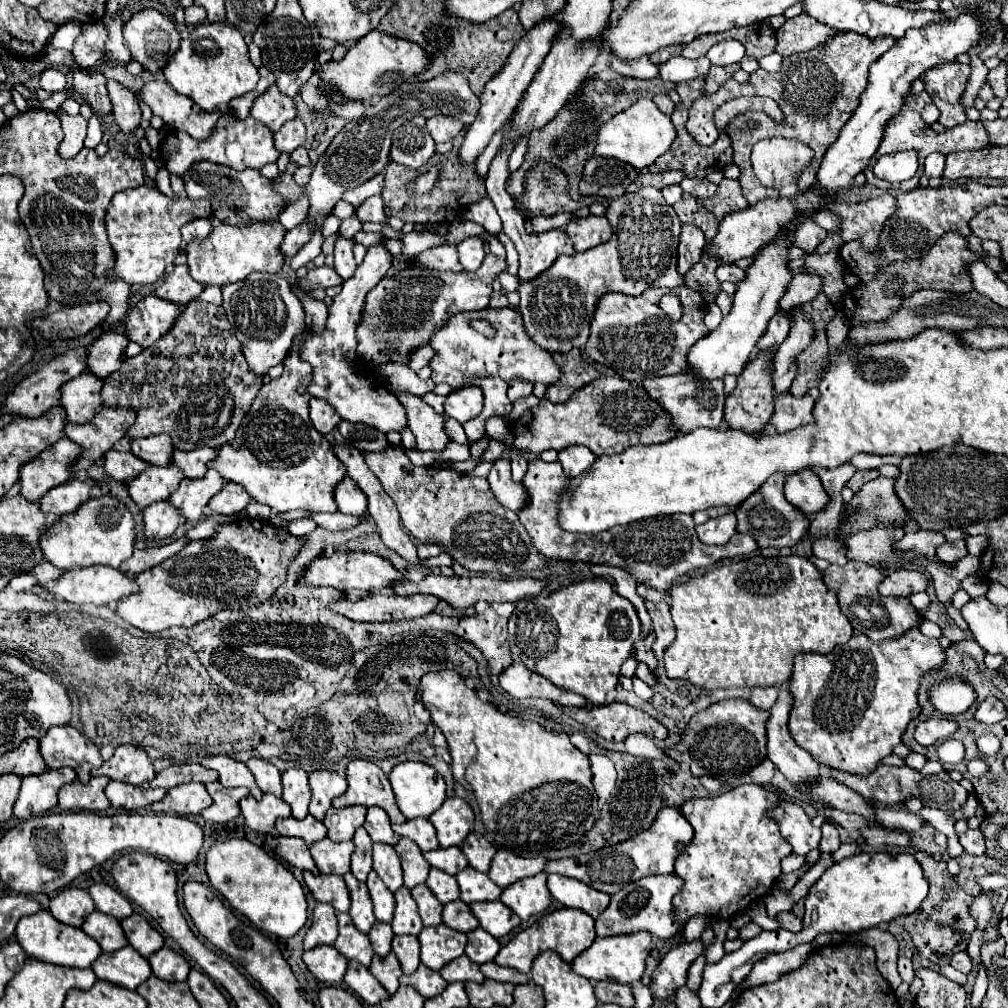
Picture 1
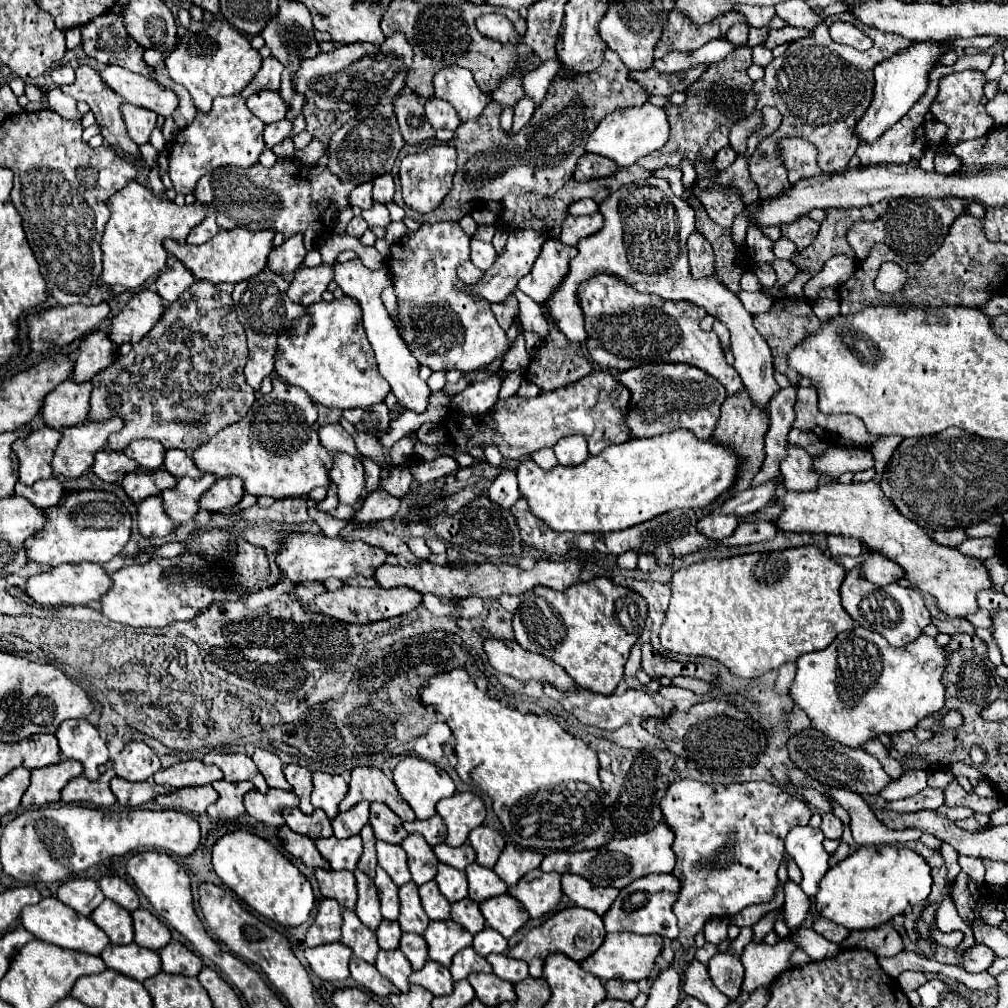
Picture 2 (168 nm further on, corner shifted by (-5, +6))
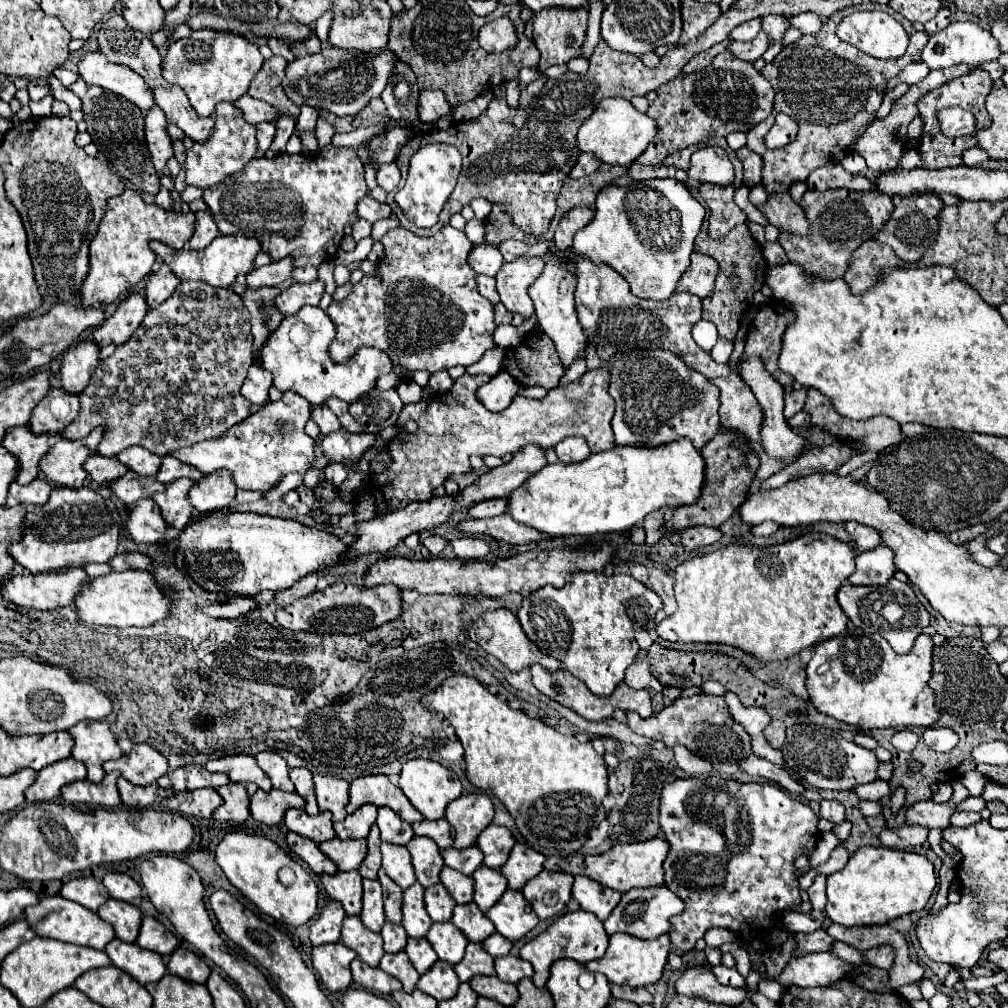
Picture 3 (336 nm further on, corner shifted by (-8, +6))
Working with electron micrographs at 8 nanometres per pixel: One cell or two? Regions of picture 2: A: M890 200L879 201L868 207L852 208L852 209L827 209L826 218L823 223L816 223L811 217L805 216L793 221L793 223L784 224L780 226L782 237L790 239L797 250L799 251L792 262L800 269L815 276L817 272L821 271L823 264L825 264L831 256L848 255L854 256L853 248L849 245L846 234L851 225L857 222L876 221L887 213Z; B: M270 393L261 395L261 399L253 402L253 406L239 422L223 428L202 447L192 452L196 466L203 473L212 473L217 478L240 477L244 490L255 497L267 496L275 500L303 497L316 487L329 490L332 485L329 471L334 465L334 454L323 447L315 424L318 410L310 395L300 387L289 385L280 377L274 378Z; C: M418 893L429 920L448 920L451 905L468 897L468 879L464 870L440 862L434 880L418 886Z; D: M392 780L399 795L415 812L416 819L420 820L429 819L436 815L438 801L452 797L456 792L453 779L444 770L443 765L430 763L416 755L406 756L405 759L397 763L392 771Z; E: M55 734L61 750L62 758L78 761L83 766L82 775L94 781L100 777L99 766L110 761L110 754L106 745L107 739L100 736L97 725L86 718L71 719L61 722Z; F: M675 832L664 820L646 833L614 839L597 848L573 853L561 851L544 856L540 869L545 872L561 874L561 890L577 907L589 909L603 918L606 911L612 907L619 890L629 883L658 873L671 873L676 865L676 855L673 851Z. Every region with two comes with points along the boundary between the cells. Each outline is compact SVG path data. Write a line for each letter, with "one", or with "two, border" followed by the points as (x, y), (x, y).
A: two, border (820, 223), (817, 234), (810, 244), (799, 251)
B: one
C: two, border (434, 880), (440, 893), (451, 904)
D: one
E: one
F: two, border (561, 874), (567, 872), (580, 874), (595, 885), (614, 886), (618, 890)

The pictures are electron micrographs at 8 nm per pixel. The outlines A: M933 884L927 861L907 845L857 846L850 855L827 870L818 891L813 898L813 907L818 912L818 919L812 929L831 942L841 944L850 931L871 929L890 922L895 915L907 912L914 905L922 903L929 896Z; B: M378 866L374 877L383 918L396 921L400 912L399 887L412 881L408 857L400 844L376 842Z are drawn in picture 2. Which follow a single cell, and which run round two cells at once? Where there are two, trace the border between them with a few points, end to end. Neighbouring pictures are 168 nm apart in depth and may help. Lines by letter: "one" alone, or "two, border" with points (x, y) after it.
A: two, border (819, 916), (832, 920), (849, 931)
B: two, border (378, 866), (385, 871), (398, 887)

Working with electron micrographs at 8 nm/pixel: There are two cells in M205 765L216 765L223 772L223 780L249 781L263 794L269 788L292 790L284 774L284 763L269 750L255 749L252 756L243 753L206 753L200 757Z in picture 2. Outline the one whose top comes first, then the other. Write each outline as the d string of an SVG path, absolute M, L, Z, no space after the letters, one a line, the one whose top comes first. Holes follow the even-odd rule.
M255 749L252 758L269 788L292 790L284 774L284 763L278 755L269 750Z
M206 753L200 757L205 765L216 765L223 772L223 780L230 782L249 781L263 794L267 793L267 785L263 775L257 769L252 756L243 753Z

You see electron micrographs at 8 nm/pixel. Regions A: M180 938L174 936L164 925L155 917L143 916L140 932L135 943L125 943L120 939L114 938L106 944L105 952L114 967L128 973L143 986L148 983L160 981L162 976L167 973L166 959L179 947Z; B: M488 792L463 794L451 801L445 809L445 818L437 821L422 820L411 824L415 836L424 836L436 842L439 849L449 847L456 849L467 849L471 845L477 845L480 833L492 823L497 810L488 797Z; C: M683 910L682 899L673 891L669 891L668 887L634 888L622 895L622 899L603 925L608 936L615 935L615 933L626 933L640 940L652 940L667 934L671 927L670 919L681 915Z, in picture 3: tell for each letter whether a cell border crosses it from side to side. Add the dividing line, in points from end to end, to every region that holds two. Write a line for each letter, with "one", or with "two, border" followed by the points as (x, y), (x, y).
A: two, border (135, 943), (158, 952), (165, 959)
B: two, border (445, 817), (454, 834), (453, 846)
C: one

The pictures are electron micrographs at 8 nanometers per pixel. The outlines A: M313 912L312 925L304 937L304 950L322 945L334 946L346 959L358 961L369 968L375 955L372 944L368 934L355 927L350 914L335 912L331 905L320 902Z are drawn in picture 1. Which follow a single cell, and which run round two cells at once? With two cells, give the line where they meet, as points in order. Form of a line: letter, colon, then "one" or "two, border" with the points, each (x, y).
A: two, border (336, 912), (337, 934), (332, 943), (333, 945)

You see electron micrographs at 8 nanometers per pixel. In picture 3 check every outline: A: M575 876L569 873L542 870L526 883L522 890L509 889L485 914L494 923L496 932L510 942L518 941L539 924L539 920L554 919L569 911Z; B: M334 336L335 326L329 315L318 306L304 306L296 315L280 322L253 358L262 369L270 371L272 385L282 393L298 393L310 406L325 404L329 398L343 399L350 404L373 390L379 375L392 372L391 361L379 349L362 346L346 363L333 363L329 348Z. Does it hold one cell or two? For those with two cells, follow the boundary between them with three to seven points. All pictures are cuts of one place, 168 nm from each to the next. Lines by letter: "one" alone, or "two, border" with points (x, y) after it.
A: two, border (521, 890), (531, 909), (539, 919)
B: one

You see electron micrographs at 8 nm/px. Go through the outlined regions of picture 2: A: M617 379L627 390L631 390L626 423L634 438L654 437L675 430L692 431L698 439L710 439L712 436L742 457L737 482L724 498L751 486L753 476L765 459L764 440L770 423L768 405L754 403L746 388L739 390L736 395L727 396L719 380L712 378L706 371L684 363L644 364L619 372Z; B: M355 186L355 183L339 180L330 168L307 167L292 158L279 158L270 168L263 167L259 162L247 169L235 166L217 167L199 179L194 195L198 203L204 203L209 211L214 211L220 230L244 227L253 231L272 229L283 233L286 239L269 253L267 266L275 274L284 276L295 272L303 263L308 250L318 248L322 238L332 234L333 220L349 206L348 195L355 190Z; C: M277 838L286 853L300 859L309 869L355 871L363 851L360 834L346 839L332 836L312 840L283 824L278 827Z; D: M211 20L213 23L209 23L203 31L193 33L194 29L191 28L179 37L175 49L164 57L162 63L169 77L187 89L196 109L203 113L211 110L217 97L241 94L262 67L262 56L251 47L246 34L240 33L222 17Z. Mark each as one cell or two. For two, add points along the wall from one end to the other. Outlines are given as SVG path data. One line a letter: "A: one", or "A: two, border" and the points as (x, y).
A: two, border (728, 396), (720, 405), (719, 418), (714, 426), (712, 435)
B: two, border (286, 238), (291, 234), (300, 233), (307, 250)
C: two, border (314, 840), (314, 847), (328, 863), (330, 869)
D: one

